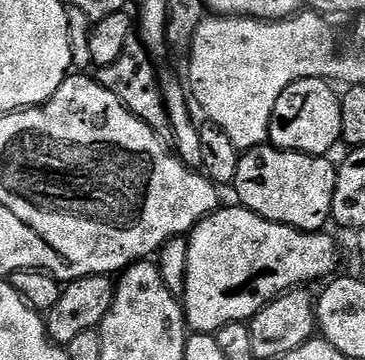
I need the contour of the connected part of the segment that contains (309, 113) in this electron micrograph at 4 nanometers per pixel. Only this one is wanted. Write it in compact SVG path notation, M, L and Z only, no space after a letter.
M301 79L291 84L271 115L268 141L279 150L325 156L332 145L341 142L343 112L338 91L323 79Z

